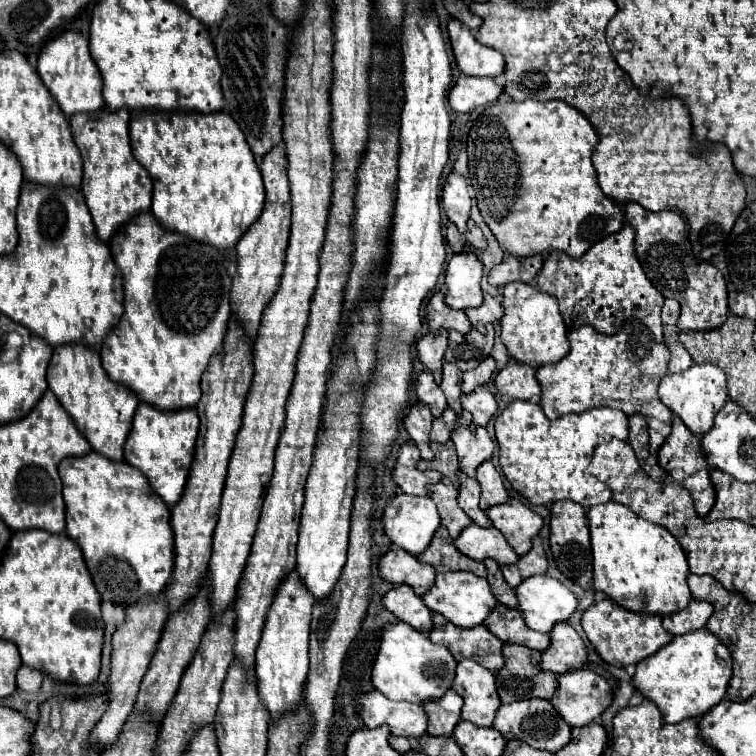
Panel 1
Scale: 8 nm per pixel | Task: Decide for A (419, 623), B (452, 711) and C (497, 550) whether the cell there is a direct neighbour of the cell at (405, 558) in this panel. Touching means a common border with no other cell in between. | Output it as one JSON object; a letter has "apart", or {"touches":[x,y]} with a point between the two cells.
{"A":{"touches":[409,587]},"B":"apart","C":"apart"}

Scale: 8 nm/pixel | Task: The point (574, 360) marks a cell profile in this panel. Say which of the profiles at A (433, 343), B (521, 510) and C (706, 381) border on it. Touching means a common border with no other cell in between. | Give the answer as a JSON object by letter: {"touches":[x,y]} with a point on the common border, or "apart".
{"A":"apart","B":"apart","C":{"touches":[660,398]}}

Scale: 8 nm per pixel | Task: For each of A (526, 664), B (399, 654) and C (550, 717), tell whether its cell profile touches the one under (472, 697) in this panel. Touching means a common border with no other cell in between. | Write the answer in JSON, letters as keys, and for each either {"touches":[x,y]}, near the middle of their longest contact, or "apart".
{"A":{"touches":[497,690]},"B":{"touches":[454,675]},"C":{"touches":[495,714]}}

